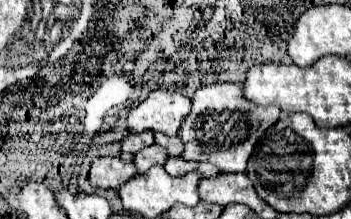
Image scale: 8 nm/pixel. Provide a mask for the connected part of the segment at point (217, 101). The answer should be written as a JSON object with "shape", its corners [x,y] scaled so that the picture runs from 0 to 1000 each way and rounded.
{"shape":[[[613,379],[573,397],[550,434],[550,498],[527,543],[510,626],[521,635],[527,735],[590,735],[641,790],[687,790],[721,699],[738,626],[795,553],[801,498],[789,479],[732,479],[698,452],[681,379]]]}

